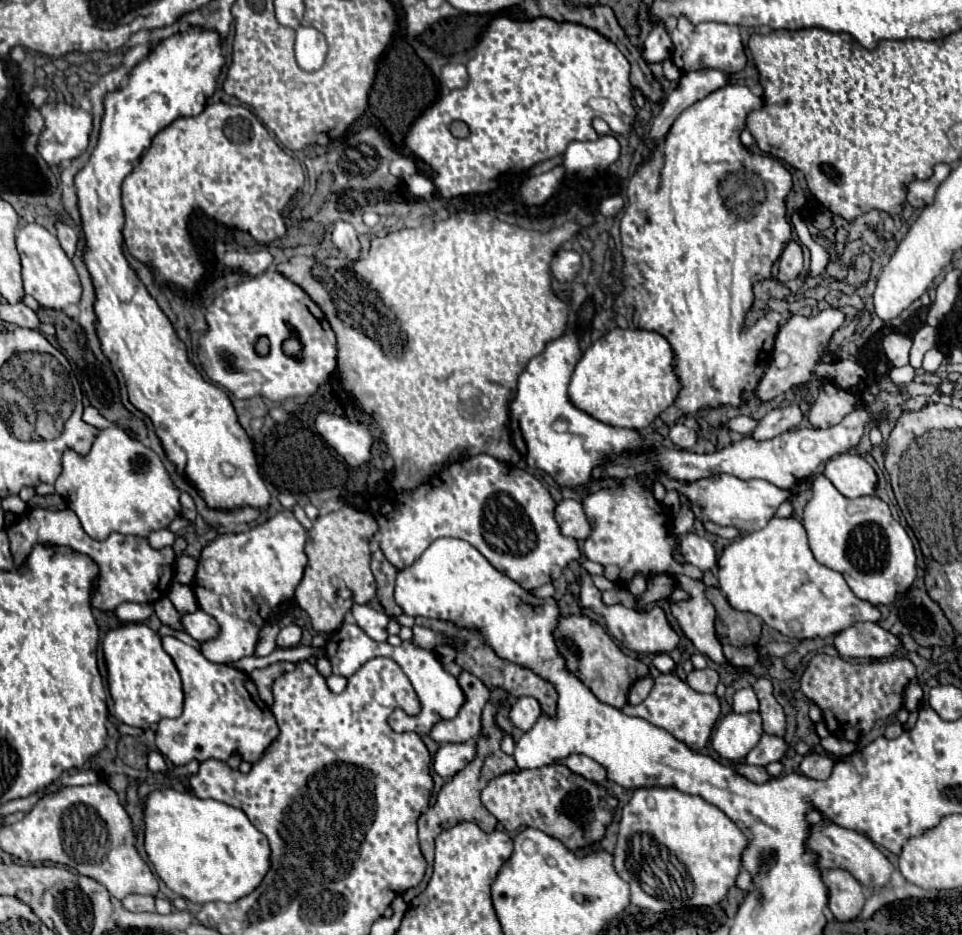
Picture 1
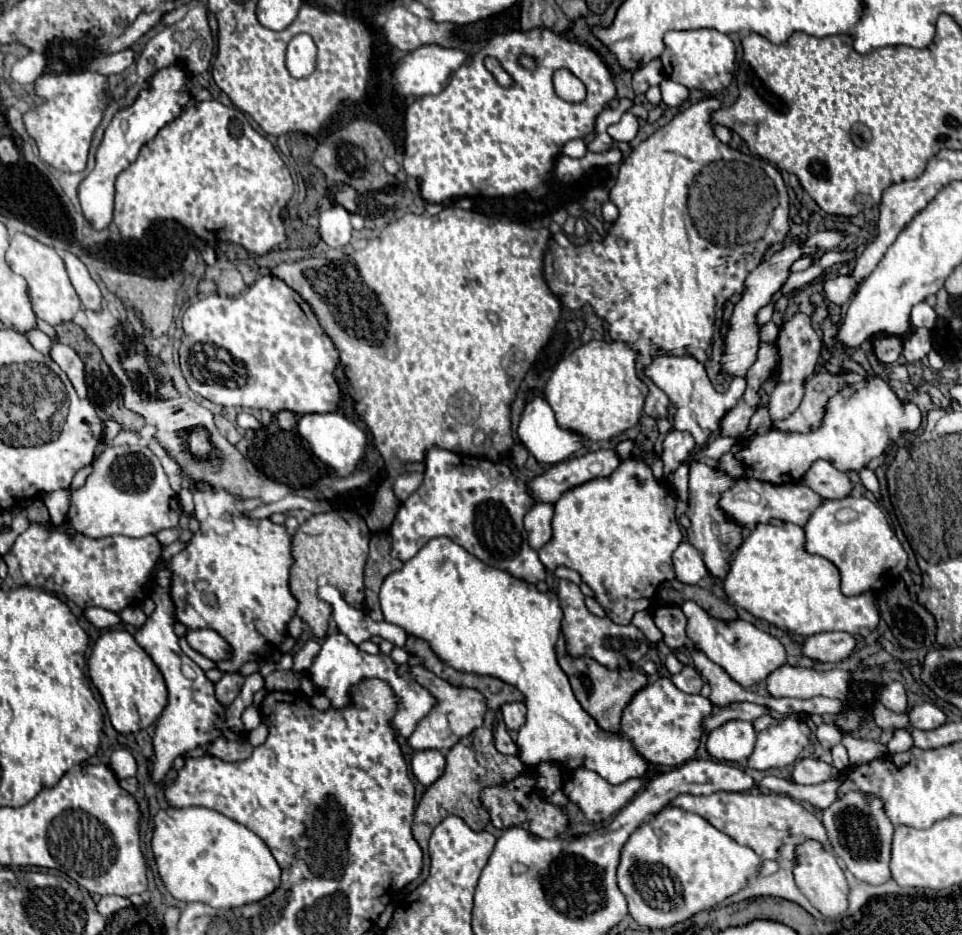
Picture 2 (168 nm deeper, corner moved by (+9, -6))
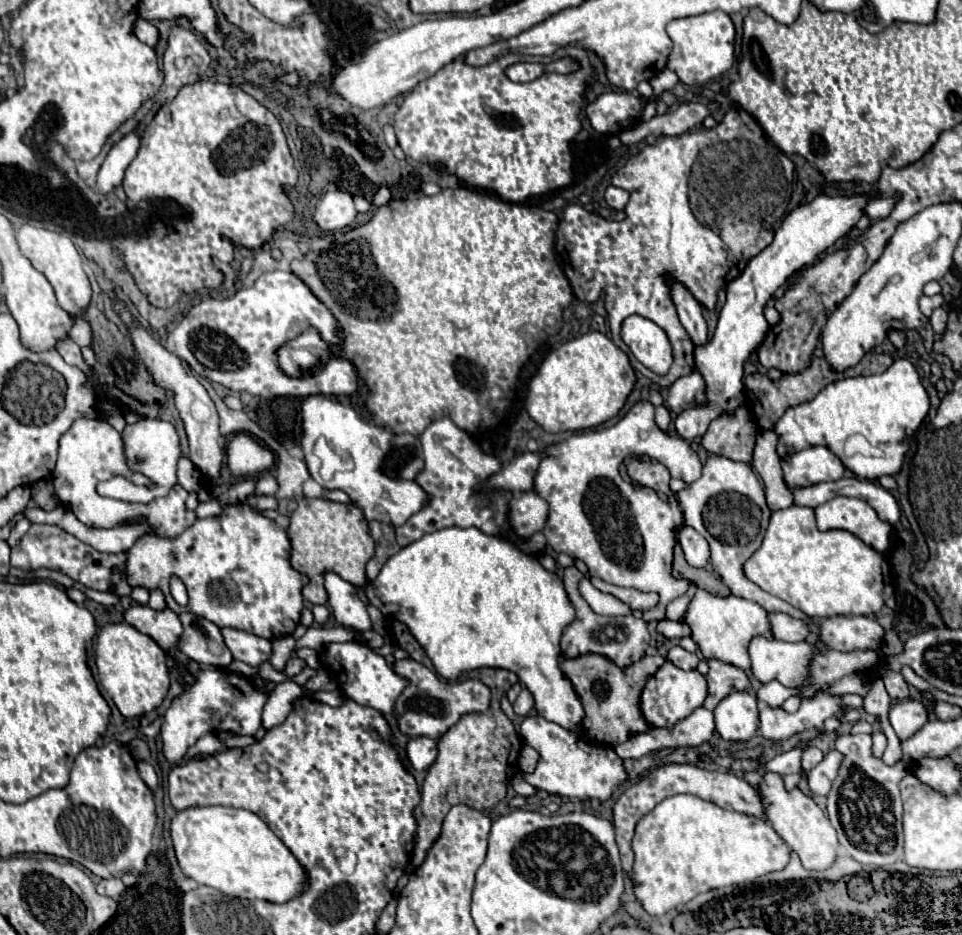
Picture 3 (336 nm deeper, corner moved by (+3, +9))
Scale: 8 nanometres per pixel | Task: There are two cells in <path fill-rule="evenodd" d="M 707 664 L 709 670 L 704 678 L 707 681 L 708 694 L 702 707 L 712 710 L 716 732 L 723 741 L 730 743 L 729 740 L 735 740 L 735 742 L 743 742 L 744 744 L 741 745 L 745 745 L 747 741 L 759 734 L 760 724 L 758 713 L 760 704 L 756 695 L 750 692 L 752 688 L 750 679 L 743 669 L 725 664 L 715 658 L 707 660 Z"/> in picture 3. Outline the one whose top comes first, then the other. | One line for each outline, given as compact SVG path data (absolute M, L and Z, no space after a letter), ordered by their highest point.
M710 658L707 660L709 670L704 675L707 681L708 694L702 704L707 710L714 708L731 692L750 691L752 688L750 679L741 668L725 664L723 661Z
M750 691L731 692L730 696L725 696L712 711L719 737L726 743L730 743L729 740L735 740L735 742L744 743L741 745L747 744L747 741L759 734L759 708L760 704L756 695Z

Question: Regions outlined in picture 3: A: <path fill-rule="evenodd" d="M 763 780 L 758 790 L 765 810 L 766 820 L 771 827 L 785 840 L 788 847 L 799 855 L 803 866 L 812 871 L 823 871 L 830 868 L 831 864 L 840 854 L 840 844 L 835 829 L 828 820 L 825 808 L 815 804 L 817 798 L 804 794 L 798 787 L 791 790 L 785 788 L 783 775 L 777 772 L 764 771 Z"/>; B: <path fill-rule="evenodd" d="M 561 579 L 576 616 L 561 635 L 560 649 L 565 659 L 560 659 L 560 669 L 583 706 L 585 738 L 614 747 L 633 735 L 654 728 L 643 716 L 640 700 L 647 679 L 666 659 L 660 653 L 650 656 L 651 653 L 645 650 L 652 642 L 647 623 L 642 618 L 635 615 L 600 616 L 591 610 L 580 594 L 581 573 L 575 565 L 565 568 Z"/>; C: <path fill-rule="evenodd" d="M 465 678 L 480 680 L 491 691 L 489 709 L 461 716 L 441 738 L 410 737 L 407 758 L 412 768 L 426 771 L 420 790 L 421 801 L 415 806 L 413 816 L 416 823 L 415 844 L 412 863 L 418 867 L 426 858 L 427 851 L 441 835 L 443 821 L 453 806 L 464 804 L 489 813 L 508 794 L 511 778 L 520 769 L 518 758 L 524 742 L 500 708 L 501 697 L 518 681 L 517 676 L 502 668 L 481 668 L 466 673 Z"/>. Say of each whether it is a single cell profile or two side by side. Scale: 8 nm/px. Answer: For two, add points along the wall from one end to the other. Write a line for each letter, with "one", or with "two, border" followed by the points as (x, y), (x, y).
A: one
B: two, border (648, 653), (624, 668), (619, 667), (610, 659), (592, 652), (565, 658)
C: two, border (437, 740), (436, 756), (426, 770)

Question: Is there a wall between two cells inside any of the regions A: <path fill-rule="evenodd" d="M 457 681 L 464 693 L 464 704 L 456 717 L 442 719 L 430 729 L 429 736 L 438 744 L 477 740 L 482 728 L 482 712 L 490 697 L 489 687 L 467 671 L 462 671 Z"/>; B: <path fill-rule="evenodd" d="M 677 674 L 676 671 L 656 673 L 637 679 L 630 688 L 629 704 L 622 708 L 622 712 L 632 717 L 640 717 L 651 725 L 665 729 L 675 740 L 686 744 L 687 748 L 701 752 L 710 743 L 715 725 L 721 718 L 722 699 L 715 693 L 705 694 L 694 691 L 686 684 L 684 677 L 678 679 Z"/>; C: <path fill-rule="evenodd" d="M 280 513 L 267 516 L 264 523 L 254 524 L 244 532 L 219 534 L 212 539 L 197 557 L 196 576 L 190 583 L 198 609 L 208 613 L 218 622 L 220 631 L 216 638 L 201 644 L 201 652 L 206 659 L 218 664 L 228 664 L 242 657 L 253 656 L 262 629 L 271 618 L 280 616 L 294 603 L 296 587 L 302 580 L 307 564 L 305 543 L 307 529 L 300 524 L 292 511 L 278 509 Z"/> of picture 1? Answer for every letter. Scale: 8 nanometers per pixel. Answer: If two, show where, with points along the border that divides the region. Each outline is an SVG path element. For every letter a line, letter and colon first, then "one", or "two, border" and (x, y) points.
A: one
B: two, border (653, 675), (653, 684), (647, 695), (639, 703), (629, 704)
C: one

